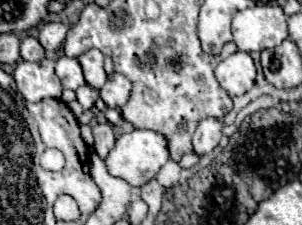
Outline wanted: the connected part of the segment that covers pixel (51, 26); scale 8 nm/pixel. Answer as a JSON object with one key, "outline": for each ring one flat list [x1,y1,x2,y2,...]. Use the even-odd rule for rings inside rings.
{"outline":[[50,21,50,23,44,23,38,31,38,41,42,43,42,47,52,53,56,51,64,39,66,39,66,33,68,33,68,25,60,23,60,21]]}

